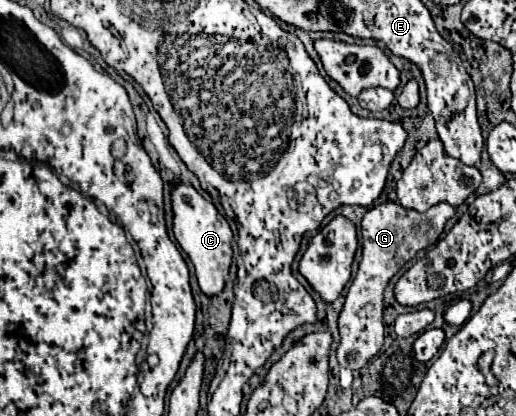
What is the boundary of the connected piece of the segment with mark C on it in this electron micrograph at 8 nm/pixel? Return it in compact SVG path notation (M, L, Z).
M178 184L172 192L172 210L174 210L174 236L182 250L188 254L194 264L200 290L206 296L218 296L224 290L224 282L232 264L232 230L226 218L204 200L190 184Z

